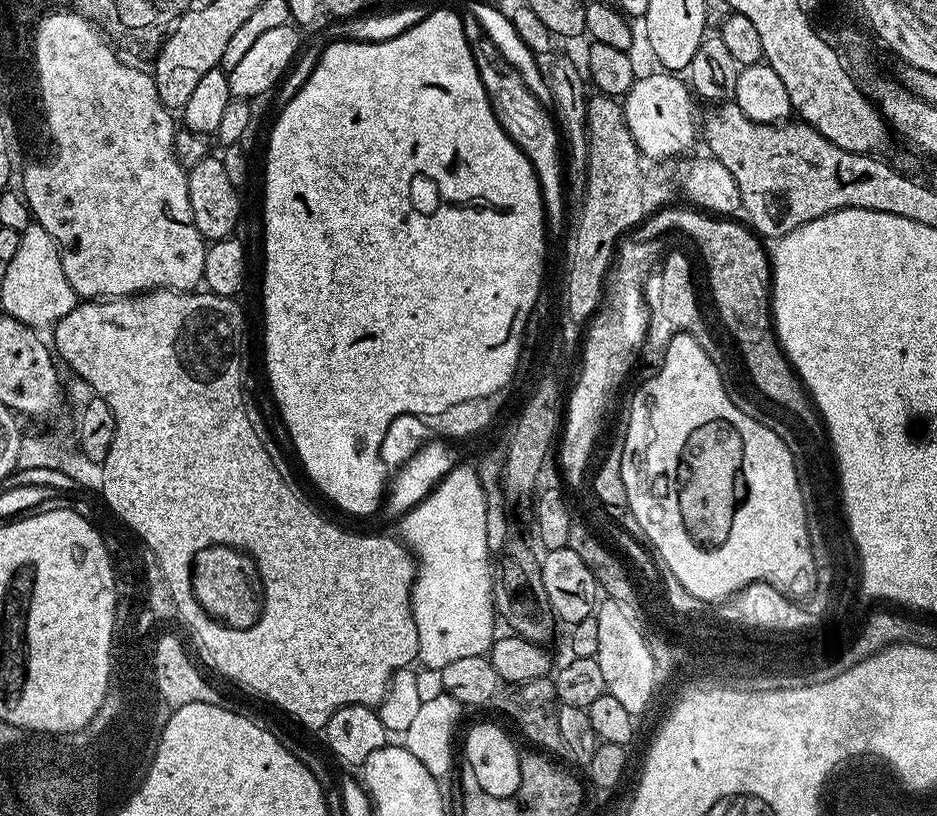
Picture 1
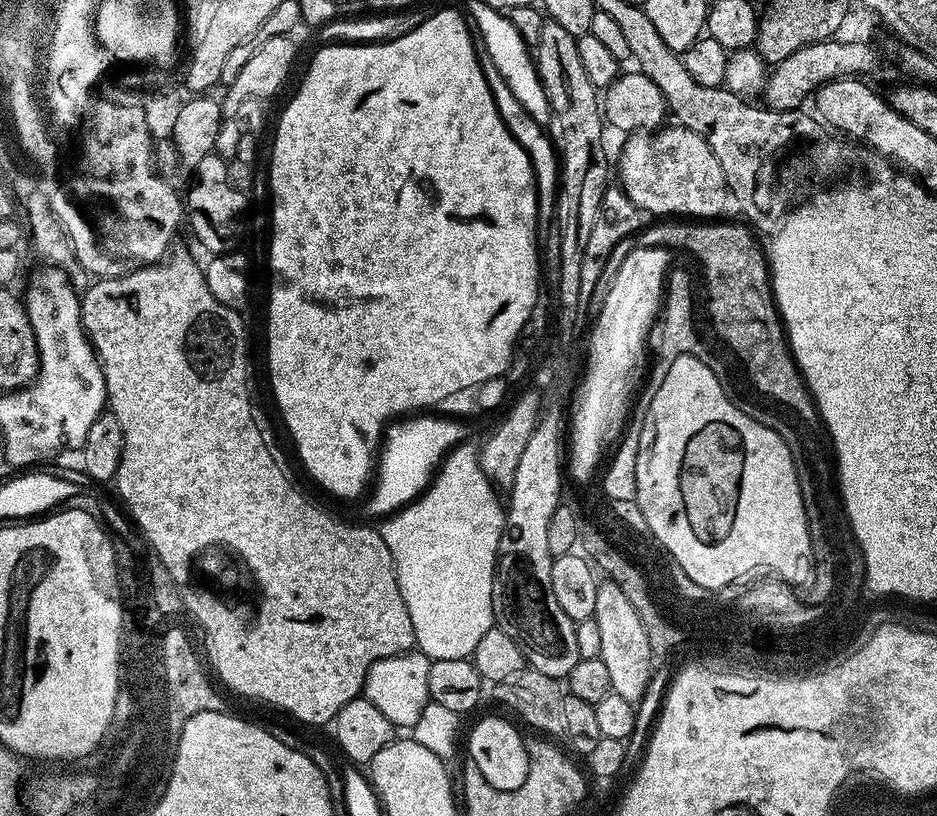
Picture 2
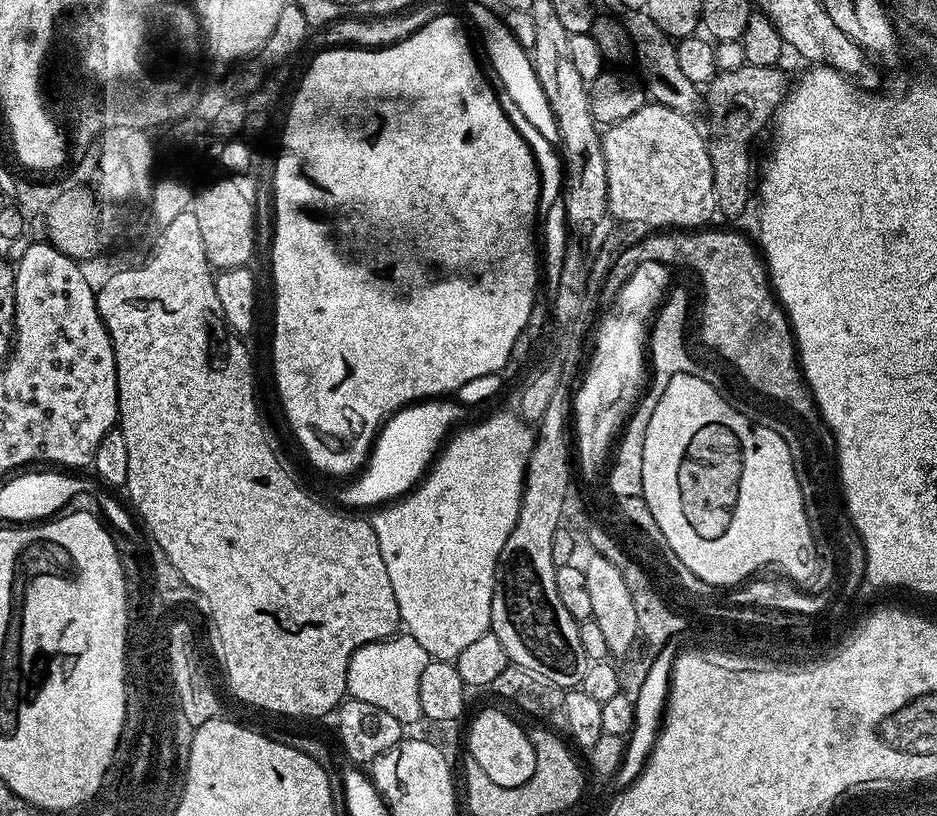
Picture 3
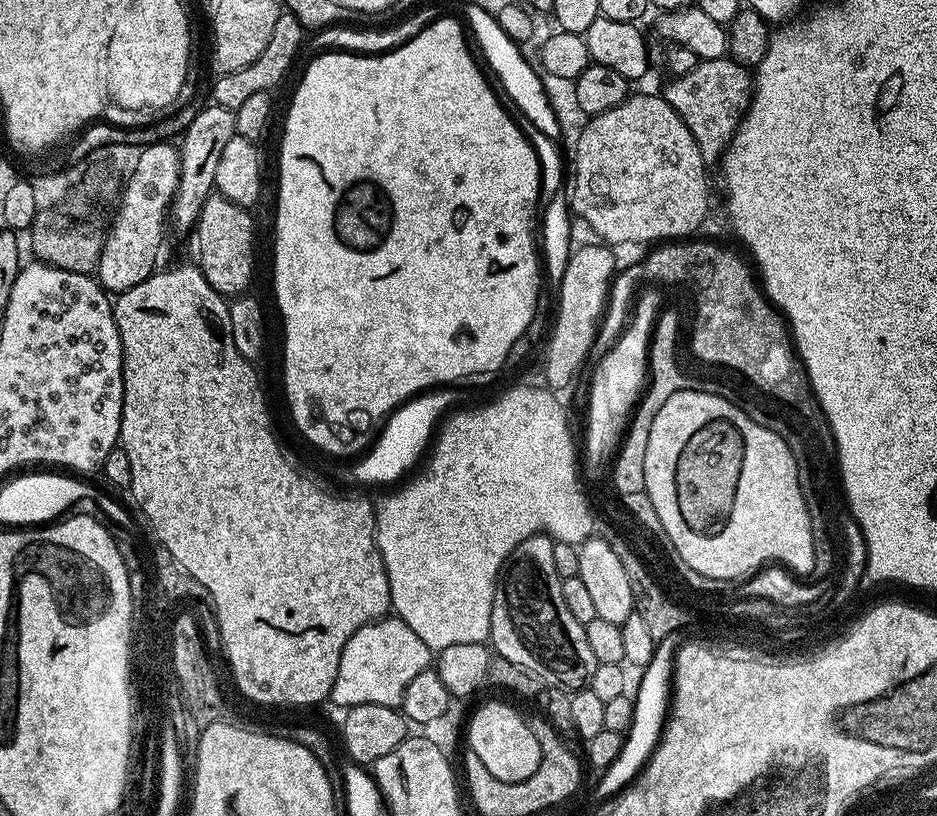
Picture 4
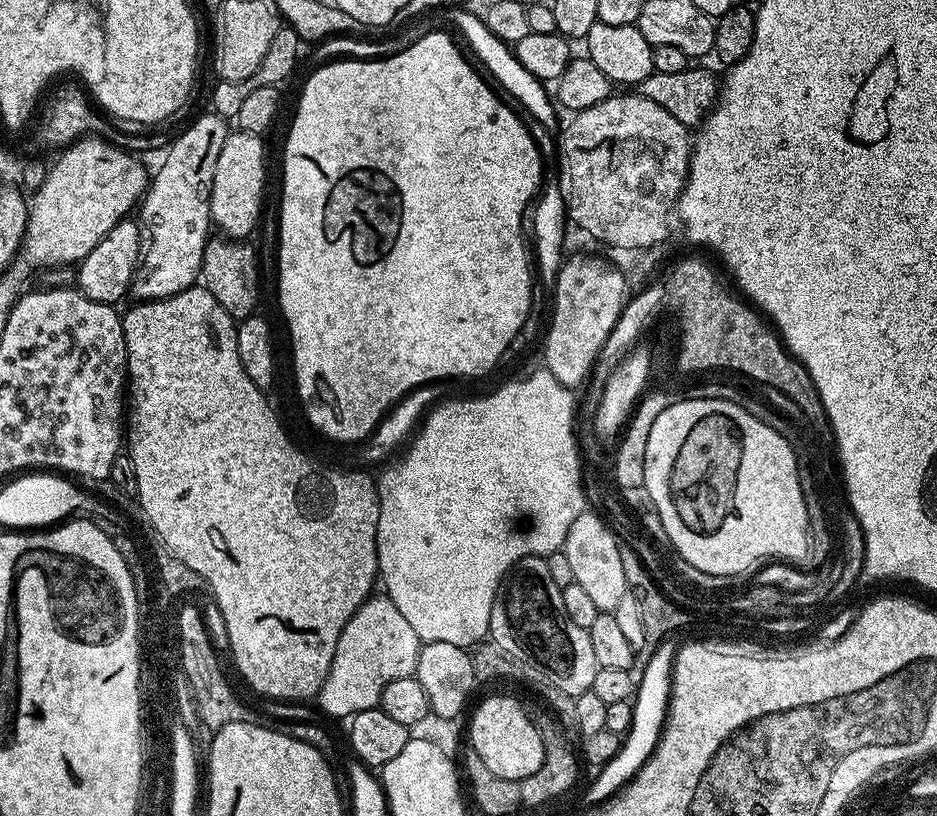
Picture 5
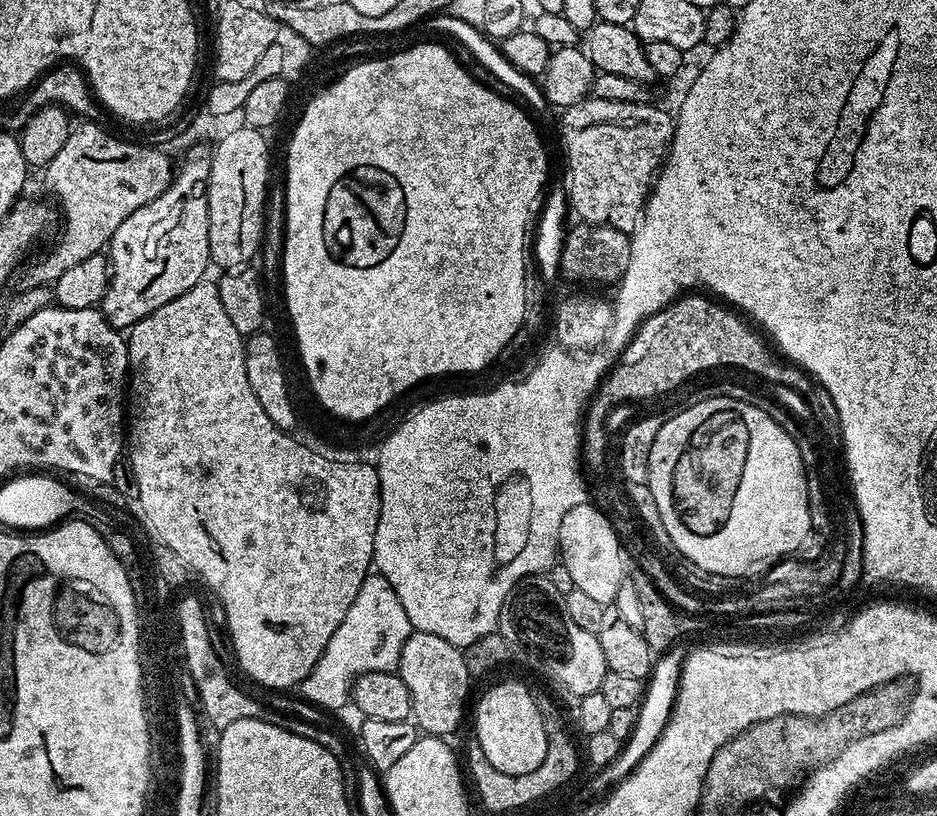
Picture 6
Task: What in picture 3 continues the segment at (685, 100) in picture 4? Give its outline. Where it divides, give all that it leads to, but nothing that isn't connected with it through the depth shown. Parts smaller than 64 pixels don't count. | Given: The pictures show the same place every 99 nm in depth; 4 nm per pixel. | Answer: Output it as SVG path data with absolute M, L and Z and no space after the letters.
M744 63L737 72L717 71L716 76L706 85L706 108L712 119L712 128L716 137L707 141L716 196L716 207L719 215L740 216L748 199L754 196L754 168L748 157L748 143L763 130L769 127L780 104L788 95L790 80L784 77L780 66L767 68Z

